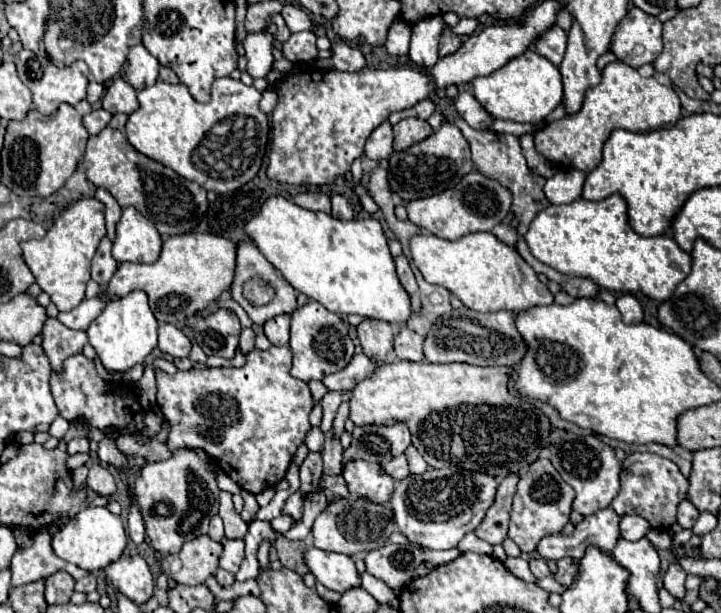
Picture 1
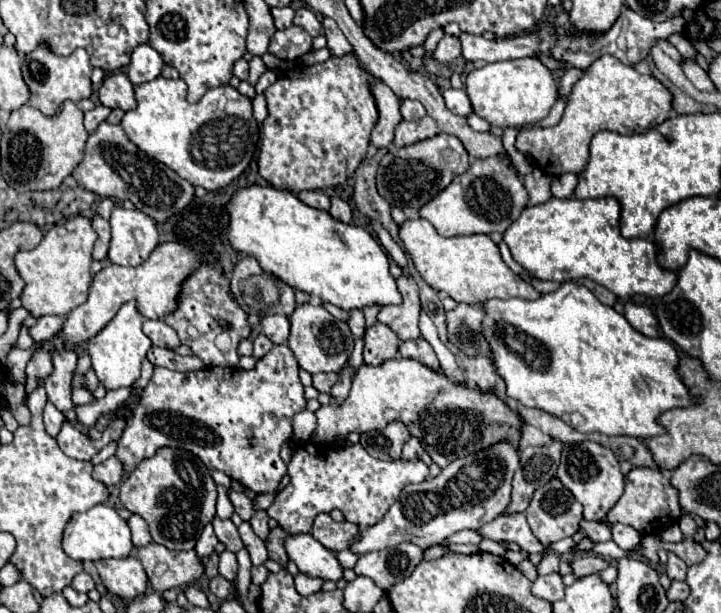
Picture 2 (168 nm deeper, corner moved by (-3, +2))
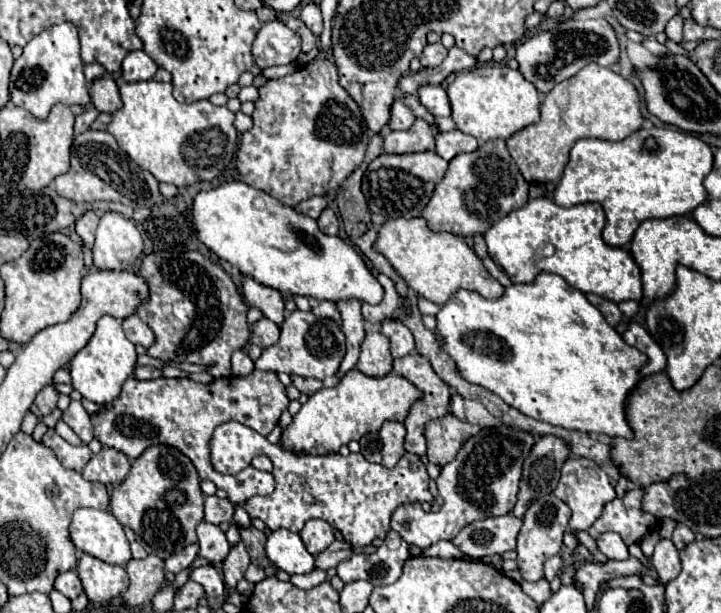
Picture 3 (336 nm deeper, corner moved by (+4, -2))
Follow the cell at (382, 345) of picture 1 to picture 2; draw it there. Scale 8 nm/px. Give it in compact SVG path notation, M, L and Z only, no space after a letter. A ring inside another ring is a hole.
M377 322L365 332L365 350L363 350L363 360L369 366L381 366L383 362L391 360L397 356L399 348L399 338L391 328L385 324Z

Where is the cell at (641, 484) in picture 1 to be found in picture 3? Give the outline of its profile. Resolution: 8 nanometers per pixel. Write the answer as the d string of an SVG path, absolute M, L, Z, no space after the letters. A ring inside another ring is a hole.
M644 488L626 490L622 498L614 498L604 506L602 516L592 524L588 534L598 538L602 532L616 532L626 544L640 542L648 532L656 530L658 520L642 510Z

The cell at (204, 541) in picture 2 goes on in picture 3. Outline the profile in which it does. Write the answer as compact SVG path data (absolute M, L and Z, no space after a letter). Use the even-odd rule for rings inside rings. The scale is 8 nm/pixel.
M190 544L190 546L186 546L180 554L170 556L170 558L166 560L166 572L178 574L178 572L182 572L184 568L188 568L188 566L192 564L192 560L198 556L198 550L200 550L198 544Z

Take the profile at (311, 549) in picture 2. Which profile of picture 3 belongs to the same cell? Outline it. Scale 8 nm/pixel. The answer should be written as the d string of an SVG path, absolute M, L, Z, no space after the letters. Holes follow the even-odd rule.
M276 530L268 534L266 554L276 568L292 574L310 574L316 568L316 558L304 548L296 532Z

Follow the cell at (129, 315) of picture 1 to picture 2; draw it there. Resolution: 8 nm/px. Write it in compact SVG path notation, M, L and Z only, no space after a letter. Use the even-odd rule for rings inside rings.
M125 302L115 318L87 344L87 354L91 358L91 368L97 374L99 382L105 390L117 390L123 386L131 386L141 374L141 362L151 348L151 340L141 330L143 316L139 316L135 302Z

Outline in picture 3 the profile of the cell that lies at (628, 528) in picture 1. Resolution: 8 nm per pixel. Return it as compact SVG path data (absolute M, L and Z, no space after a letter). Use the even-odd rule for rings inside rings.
M604 532L604 534L598 536L596 542L598 542L600 552L610 560L626 560L626 558L630 558L628 546L624 544L624 540L620 540L620 536L616 536L616 532Z

